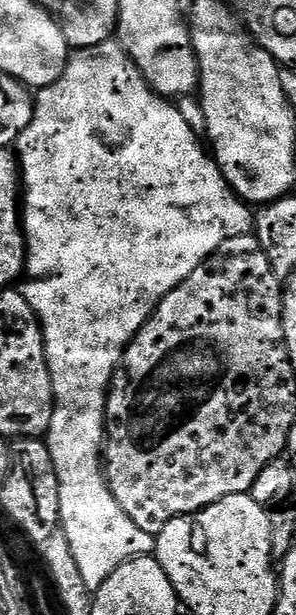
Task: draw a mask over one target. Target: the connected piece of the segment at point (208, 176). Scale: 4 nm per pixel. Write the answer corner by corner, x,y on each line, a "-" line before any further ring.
118,45
111,46
109,49
94,49
89,53
75,54
67,62
62,76
52,85
41,88
37,92
34,100
34,116
28,129
24,129
24,133
18,138
16,154
20,168
20,187
24,192
20,222
26,237
25,274
34,278
30,280
27,278
21,284
20,290
30,308
33,309
38,324
42,327
42,336
46,342
46,360
52,377
54,412
50,430
46,432
44,441
52,453
52,465
60,481
60,533
66,538
68,545
72,545
72,557
76,557
76,566
80,568
80,573
84,577
84,585
88,585
88,589
93,593
128,560
138,559
141,555
153,556
156,542
155,536
144,533
144,529
140,529
136,521
132,521
132,517
128,517
128,513
124,513
124,509
116,505
116,497
106,484
103,459
104,444
107,440
106,393
114,380
114,371
121,363
127,345
137,337
140,328
150,320
150,314
158,308
162,298
172,293
172,289
176,289
176,285
184,282
209,255
216,253
216,249
220,249
224,241
232,241
232,237
251,234
256,227
256,215
230,188
228,181
222,176
218,162
212,158
211,152
204,146
200,136
194,133
191,126
181,117
177,106
171,100
162,98
148,86
138,66

